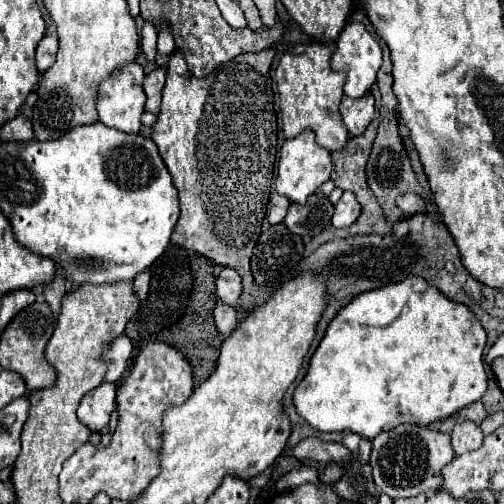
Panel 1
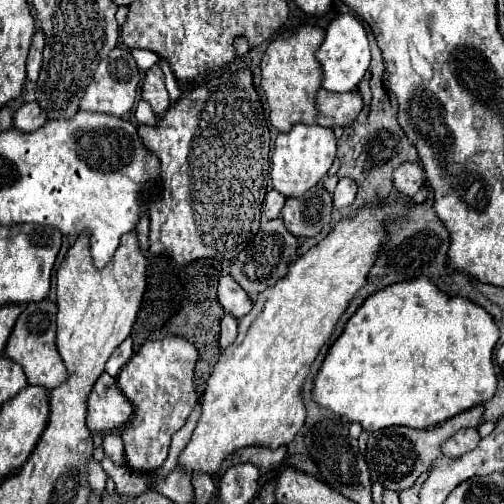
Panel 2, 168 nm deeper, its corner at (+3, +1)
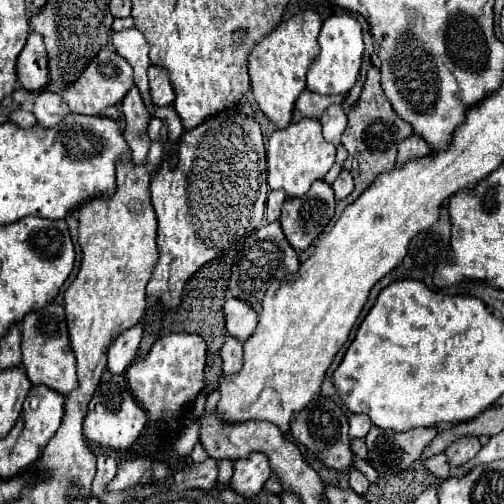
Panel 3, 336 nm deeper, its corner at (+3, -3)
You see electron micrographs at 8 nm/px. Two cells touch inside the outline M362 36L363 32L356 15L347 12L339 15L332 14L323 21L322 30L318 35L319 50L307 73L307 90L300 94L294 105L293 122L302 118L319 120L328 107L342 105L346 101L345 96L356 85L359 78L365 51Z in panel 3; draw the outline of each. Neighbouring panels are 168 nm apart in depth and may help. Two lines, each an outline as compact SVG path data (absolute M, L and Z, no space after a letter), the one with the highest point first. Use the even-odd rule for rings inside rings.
M344 12L327 17L318 35L318 53L315 54L307 73L307 90L319 95L348 95L348 91L356 85L359 78L365 51L362 36L363 32L356 15Z
M305 90L296 100L293 111L293 122L302 118L319 120L324 111L332 105L342 105L346 101L343 95L319 95Z

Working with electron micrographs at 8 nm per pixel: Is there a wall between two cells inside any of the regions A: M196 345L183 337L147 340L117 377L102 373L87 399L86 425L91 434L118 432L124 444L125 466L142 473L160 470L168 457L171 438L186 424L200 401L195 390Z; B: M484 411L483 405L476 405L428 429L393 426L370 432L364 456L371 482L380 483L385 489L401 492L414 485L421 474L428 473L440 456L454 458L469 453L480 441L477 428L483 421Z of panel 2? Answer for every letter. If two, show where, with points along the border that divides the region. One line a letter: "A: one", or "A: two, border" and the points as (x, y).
A: two, border (117, 377), (118, 387), (133, 407), (132, 417), (119, 432)
B: two, border (476, 428), (460, 428), (454, 432), (440, 446), (441, 455)

